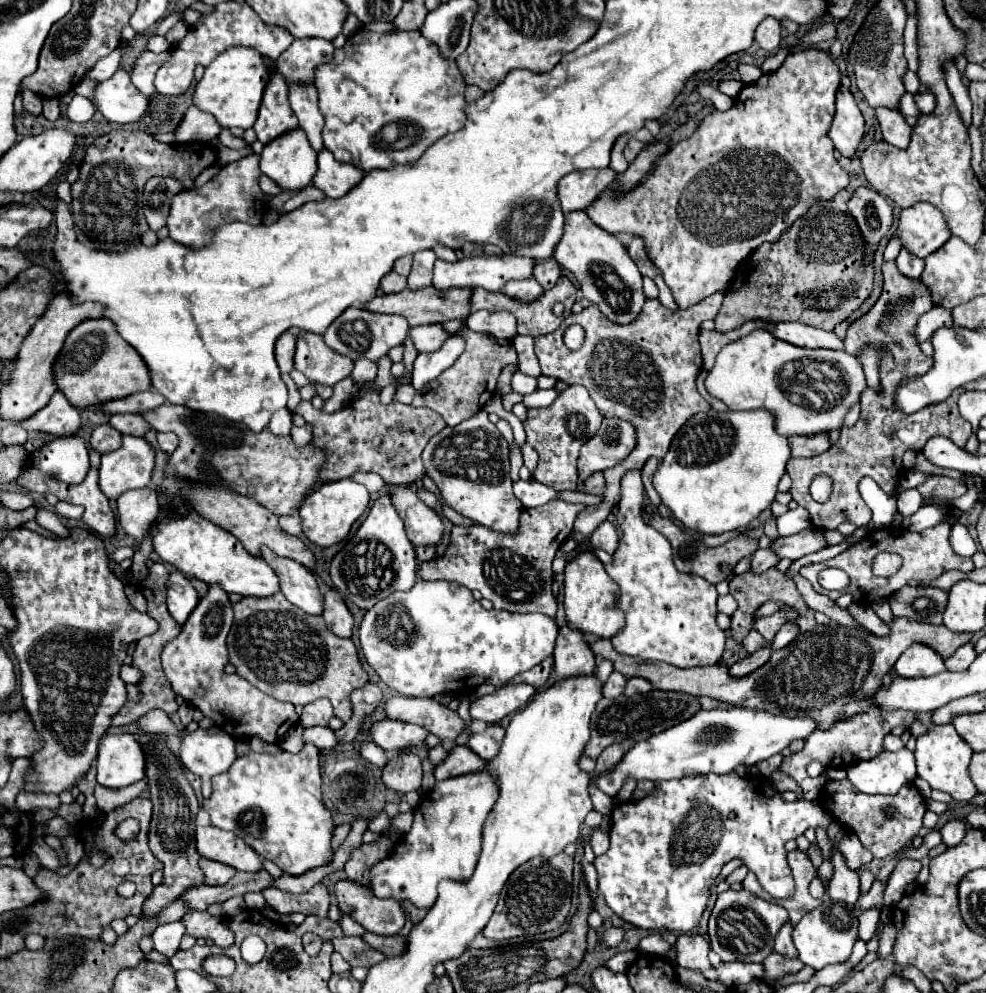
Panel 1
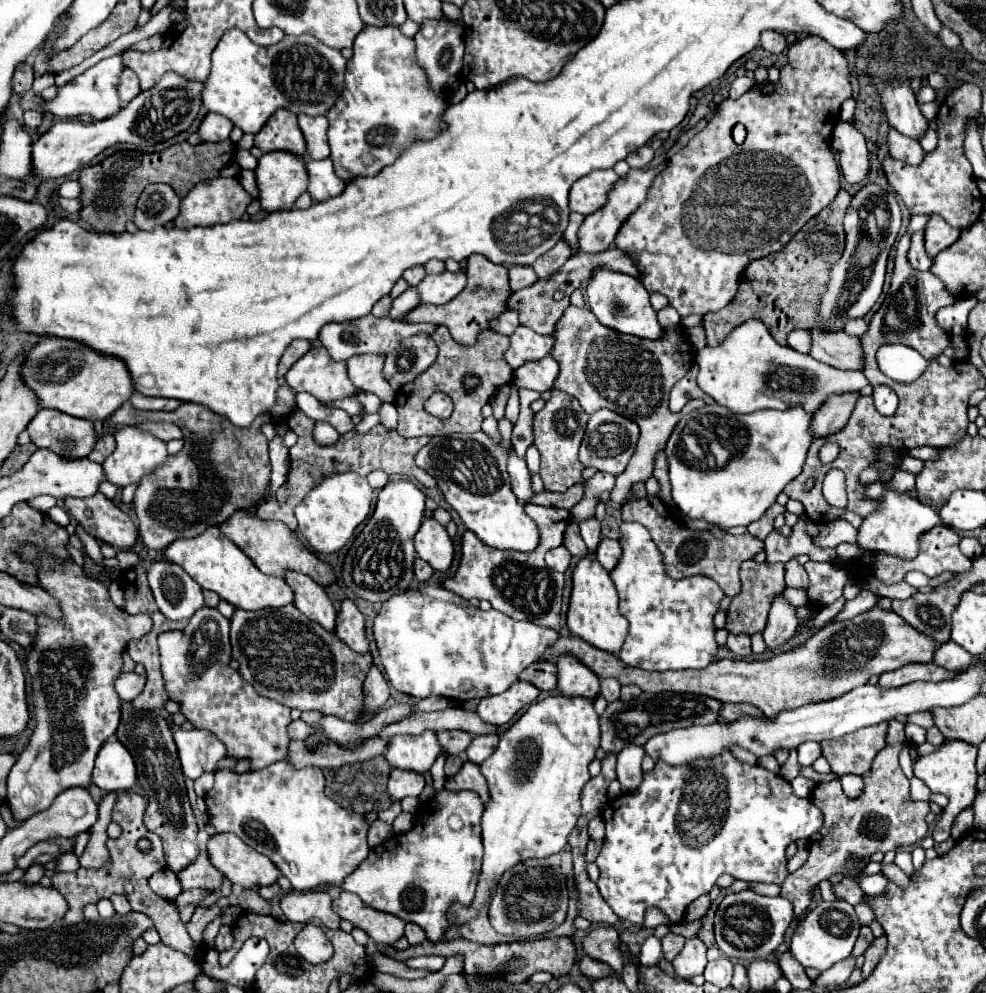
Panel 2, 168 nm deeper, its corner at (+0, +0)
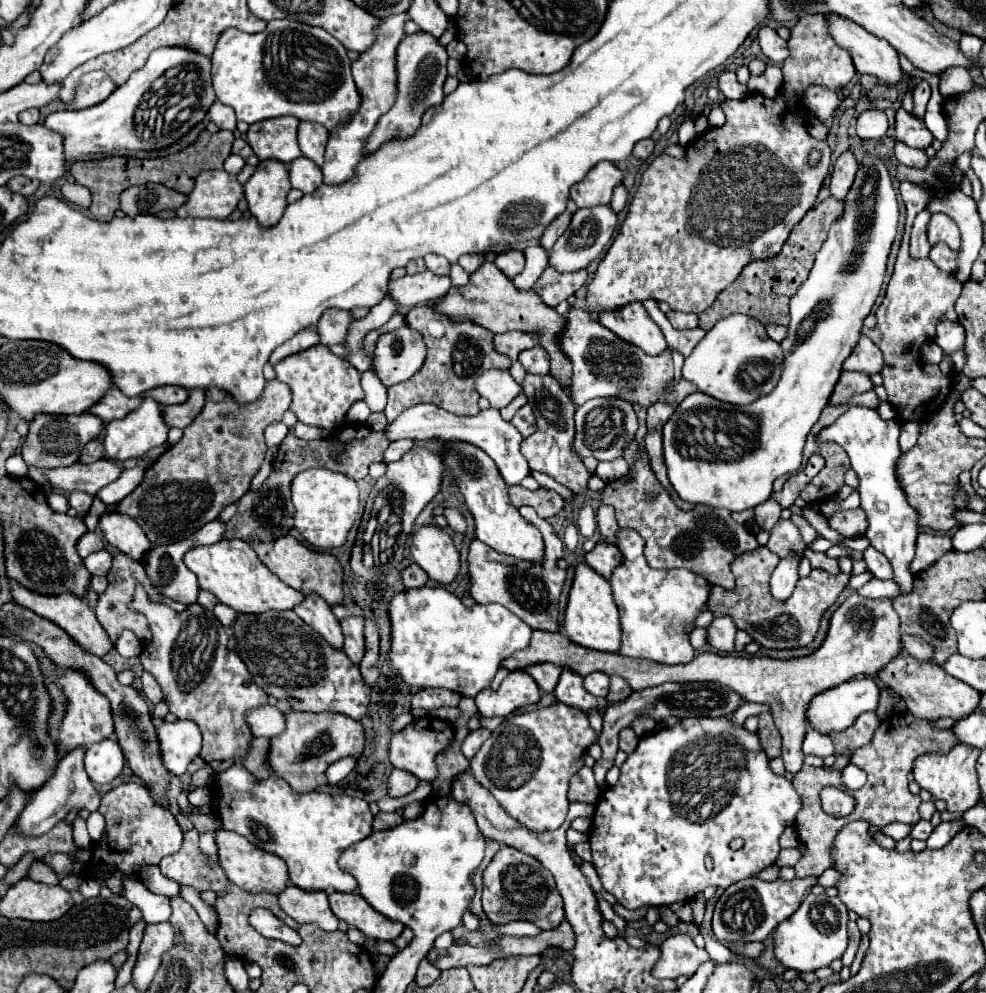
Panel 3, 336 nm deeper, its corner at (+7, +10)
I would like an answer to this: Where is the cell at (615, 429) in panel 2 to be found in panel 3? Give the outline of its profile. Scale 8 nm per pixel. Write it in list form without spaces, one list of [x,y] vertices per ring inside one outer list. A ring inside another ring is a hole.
[[[593,398],[577,408],[575,412],[575,452],[579,458],[593,456],[597,460],[615,460],[623,456],[623,450],[635,438],[637,432],[637,414],[631,402],[621,398]]]

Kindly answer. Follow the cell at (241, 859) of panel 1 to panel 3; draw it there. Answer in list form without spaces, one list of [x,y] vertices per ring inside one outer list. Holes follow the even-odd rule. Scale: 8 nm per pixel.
[[[219,830],[217,832],[217,848],[219,848],[219,864],[225,870],[227,878],[243,888],[249,894],[259,894],[259,892],[271,892],[271,894],[281,894],[287,888],[287,864],[275,856],[269,854],[255,844],[251,844],[247,838],[229,832],[229,830]]]

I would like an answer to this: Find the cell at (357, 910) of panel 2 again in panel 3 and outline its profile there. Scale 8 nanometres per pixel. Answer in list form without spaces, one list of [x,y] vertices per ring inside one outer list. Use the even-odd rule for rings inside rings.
[[[329,894],[331,910],[339,920],[345,920],[349,926],[361,930],[367,938],[373,940],[395,940],[403,932],[403,924],[391,922],[389,918],[383,918],[377,910],[373,910],[363,896],[359,894]]]

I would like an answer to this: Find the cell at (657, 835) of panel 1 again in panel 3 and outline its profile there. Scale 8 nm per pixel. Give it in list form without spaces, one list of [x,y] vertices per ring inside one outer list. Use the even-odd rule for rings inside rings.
[[[723,716],[683,718],[673,728],[661,728],[659,732],[641,736],[635,752],[621,766],[619,782],[601,794],[589,832],[595,870],[603,888],[629,910],[689,902],[707,886],[729,888],[775,864],[779,836],[787,822],[795,822],[799,806],[801,802],[791,780],[771,772],[769,758],[763,754],[755,732]],[[737,836],[745,840],[745,846],[731,850],[729,842]]]

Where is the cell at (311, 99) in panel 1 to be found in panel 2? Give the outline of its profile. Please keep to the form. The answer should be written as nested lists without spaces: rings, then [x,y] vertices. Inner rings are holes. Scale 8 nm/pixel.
[[[298,114],[298,124],[306,140],[306,154],[308,158],[322,160],[330,156],[328,148],[328,120],[324,116],[308,116],[308,114]]]

